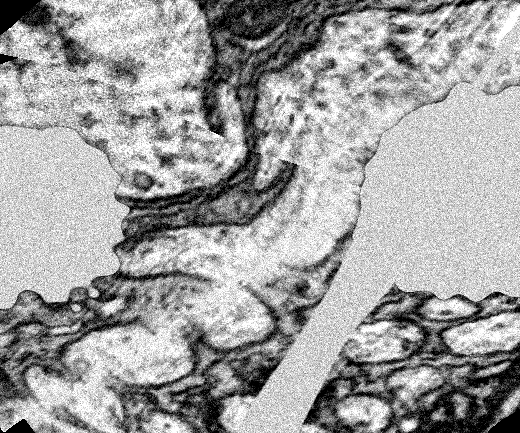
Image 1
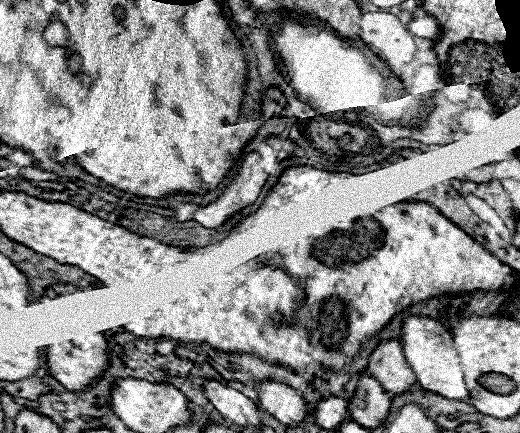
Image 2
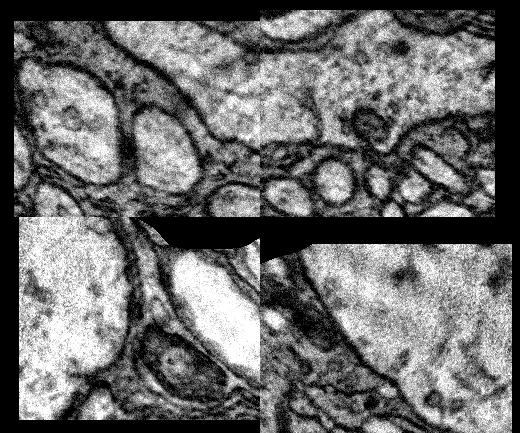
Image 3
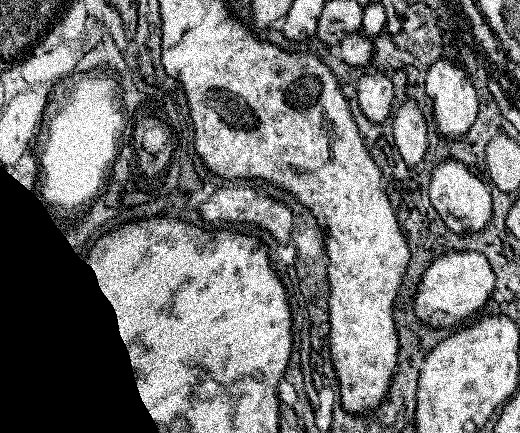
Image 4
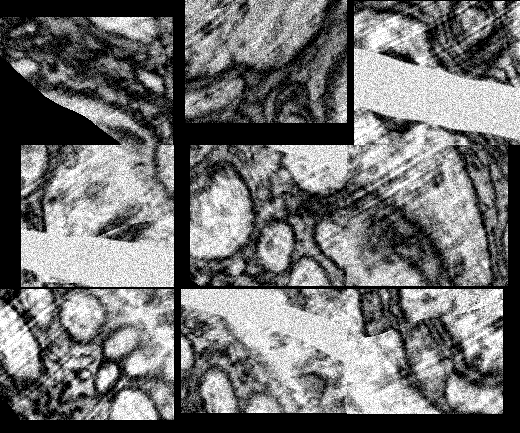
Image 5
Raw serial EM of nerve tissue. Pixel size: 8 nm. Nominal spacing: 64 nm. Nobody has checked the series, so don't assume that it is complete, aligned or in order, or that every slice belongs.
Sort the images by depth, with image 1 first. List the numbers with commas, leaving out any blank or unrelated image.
1, 3, 5, 4, 2

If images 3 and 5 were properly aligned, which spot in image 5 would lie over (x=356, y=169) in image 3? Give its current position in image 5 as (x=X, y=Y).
(x=112, y=329)

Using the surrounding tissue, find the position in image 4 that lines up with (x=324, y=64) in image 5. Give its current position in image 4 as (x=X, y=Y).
(x=104, y=198)

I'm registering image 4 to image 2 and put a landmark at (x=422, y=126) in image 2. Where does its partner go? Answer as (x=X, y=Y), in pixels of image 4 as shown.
(x=105, y=80)

